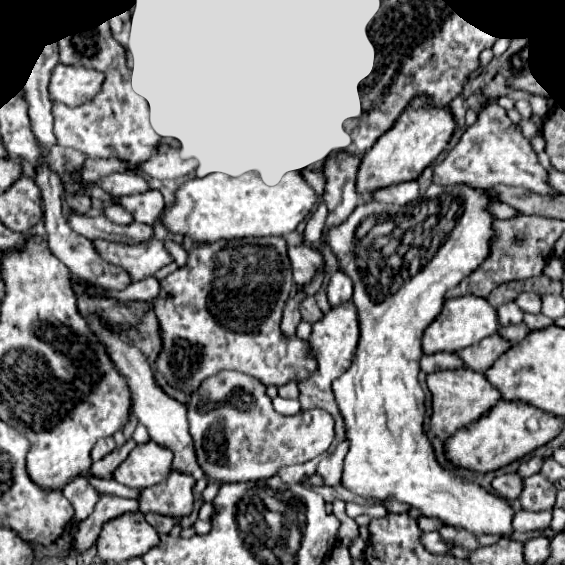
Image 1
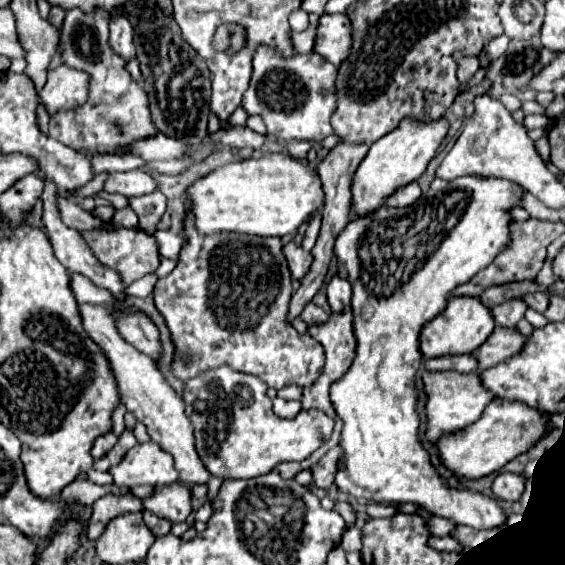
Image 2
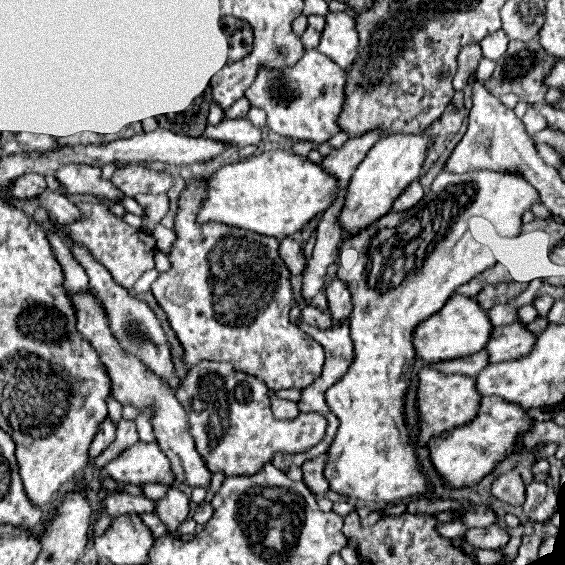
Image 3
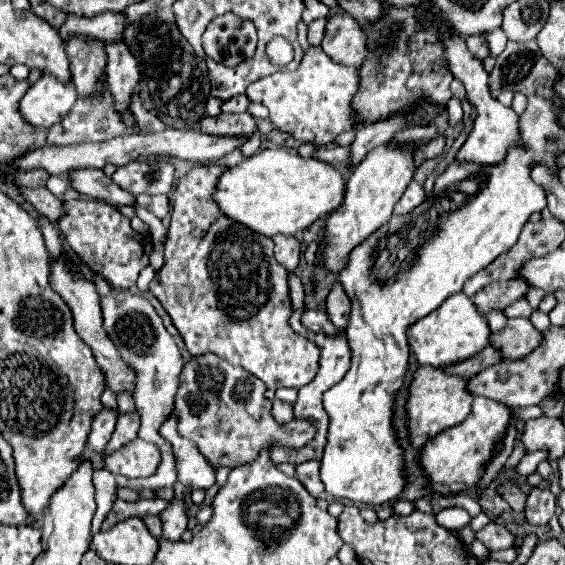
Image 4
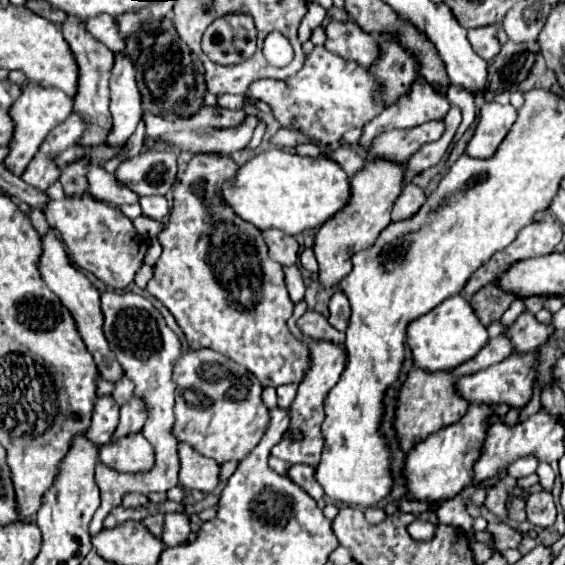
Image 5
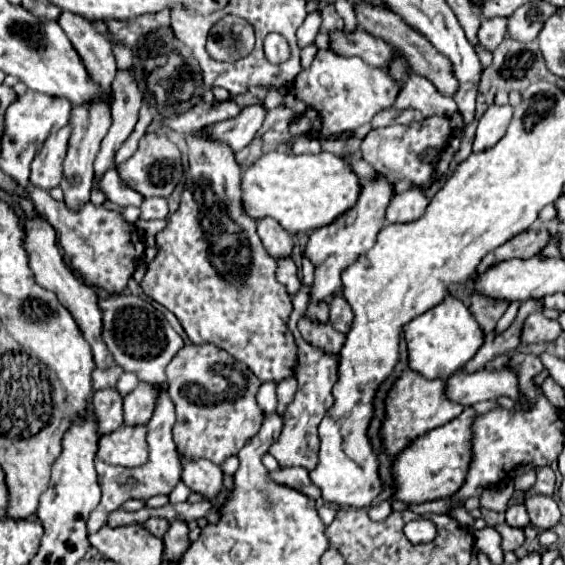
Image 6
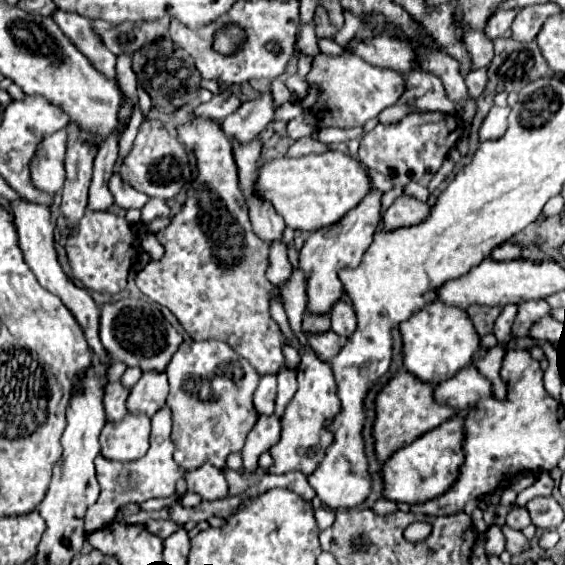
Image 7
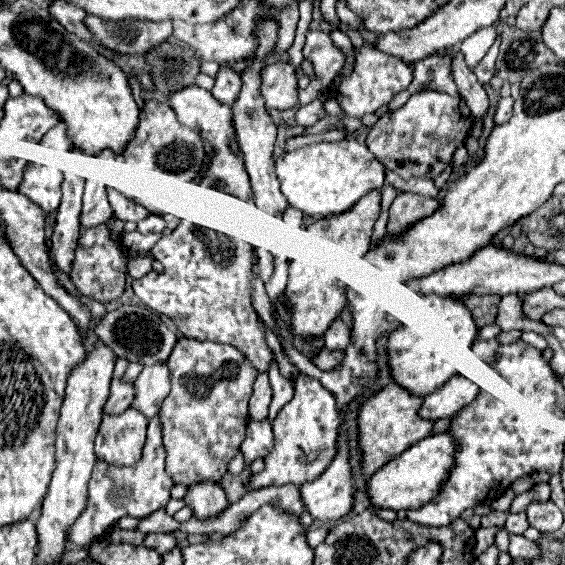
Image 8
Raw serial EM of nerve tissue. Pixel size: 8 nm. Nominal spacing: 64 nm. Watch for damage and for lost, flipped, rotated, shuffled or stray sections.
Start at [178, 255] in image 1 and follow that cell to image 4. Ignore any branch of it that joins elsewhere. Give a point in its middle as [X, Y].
[158, 232]

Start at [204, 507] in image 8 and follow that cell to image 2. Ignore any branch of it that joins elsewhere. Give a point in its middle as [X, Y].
[144, 391]

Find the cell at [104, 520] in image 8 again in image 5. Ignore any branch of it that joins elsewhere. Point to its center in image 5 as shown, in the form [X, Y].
[137, 332]

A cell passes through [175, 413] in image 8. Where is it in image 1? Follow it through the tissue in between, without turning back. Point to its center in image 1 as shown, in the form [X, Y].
[238, 436]

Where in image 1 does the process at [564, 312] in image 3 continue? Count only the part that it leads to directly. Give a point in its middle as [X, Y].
[554, 307]

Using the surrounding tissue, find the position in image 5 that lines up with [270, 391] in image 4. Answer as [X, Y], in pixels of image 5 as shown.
[270, 391]

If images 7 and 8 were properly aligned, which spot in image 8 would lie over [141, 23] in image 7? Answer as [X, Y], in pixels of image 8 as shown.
[145, 16]

